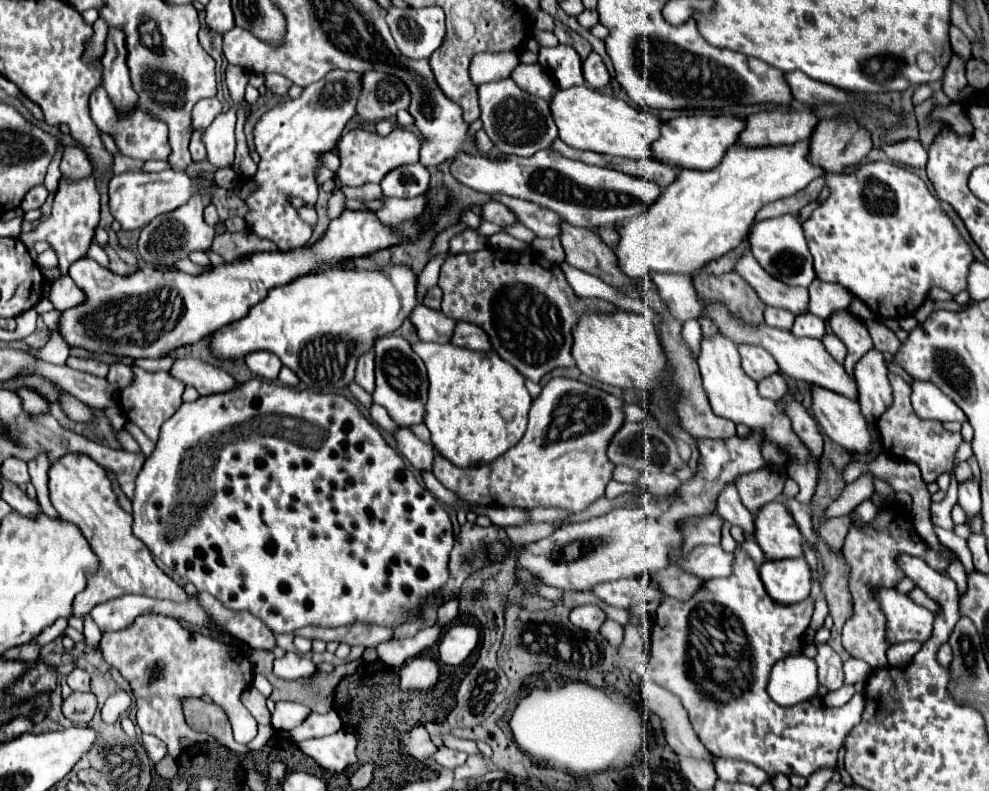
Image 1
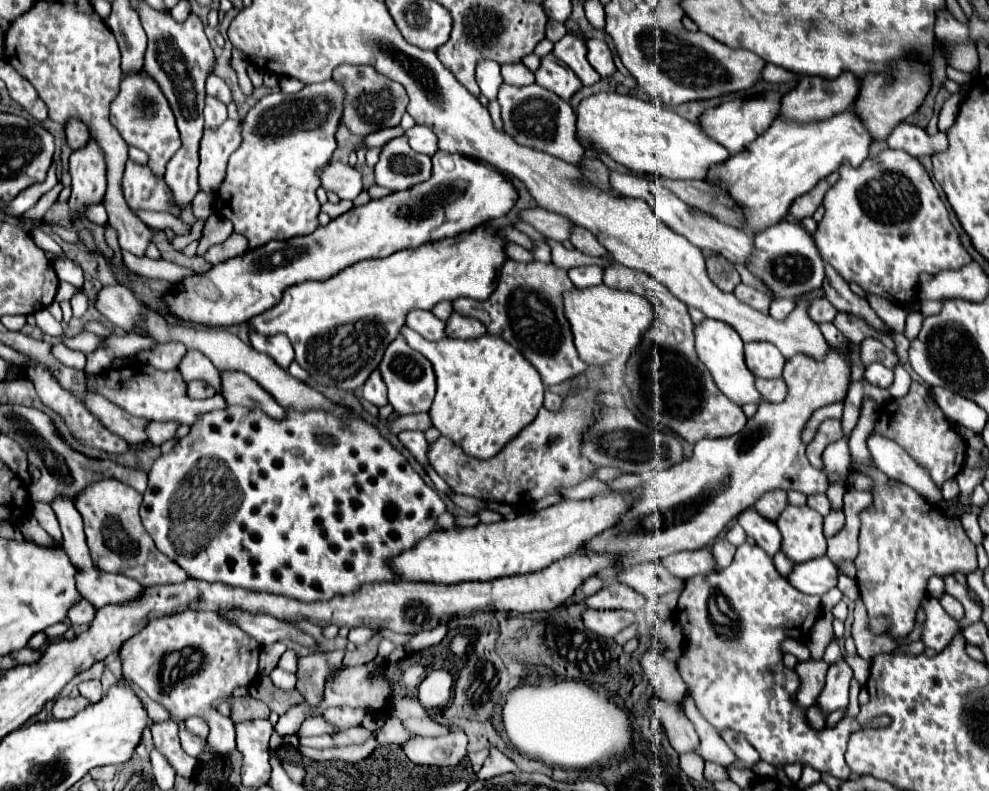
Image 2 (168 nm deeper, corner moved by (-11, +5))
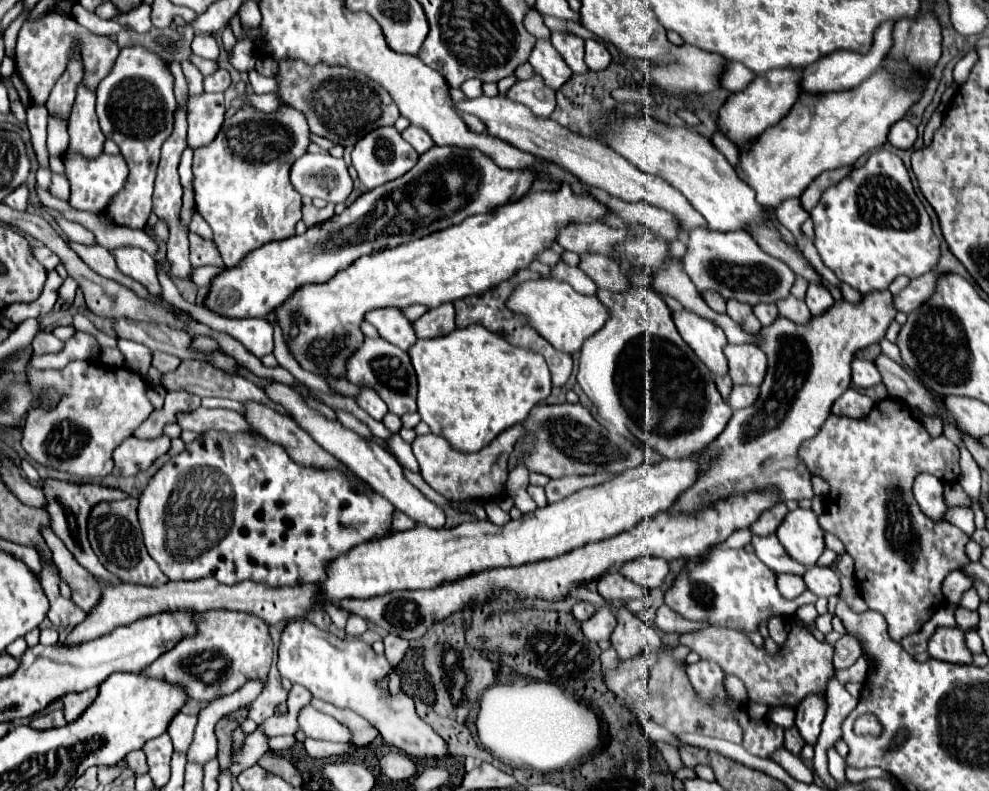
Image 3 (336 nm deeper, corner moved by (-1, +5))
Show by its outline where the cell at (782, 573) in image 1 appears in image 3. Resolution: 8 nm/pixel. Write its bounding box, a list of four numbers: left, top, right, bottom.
[805,566,841,598]

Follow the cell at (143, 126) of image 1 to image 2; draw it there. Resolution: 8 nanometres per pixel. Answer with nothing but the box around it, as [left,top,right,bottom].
[109,72,181,176]

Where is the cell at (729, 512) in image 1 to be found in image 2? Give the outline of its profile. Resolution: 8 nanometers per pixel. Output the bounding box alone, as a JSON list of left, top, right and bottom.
[737,506,781,556]

